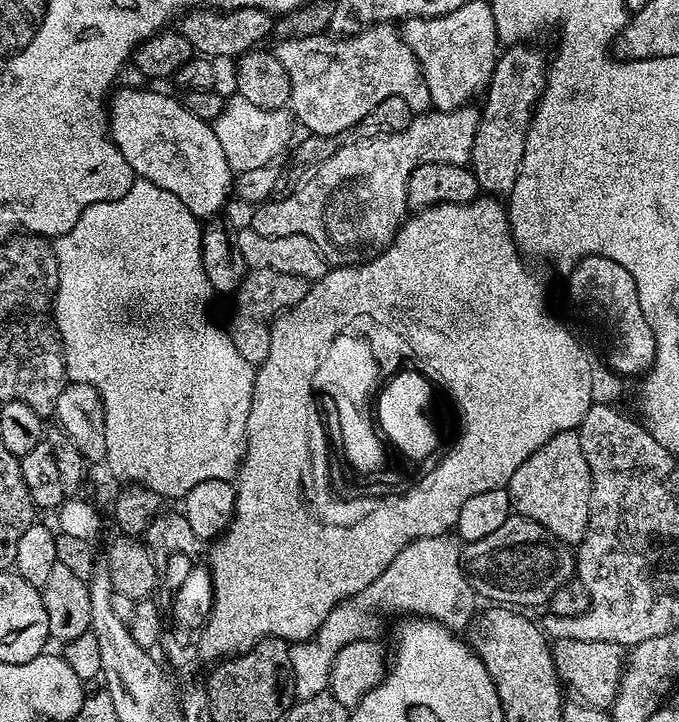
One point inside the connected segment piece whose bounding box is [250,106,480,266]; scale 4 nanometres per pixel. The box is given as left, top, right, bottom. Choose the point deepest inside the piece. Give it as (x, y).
(351, 208)

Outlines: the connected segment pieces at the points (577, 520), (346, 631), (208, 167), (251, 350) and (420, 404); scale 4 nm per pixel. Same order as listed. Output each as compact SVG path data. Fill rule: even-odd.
M579 431L556 432L507 482L508 496L513 509L519 515L538 522L550 534L569 546L579 545L586 534L590 510L590 466L586 466L586 454L582 454Z
M444 533L442 535L431 535L430 538L422 538L412 540L407 546L403 547L402 550L398 552L398 555L395 556L394 561L390 562L388 566L386 566L386 570L382 572L372 582L369 586L366 586L365 590L360 590L358 594L355 596L351 596L350 598L341 602L338 607L335 607L334 610L327 615L325 622L318 628L318 630L312 635L308 640L300 640L295 641L292 645L288 647L288 665L289 665L289 672L292 675L292 686L293 686L293 695L297 699L305 700L306 698L314 697L318 695L320 692L325 691L328 687L329 682L329 671L332 669L332 662L336 657L338 651L342 650L342 648L346 645L349 645L350 642L360 641L360 640L367 640L373 639L377 634L378 626L380 624L379 620L377 619L380 612L406 612L405 615L408 616L415 616L418 618L423 619L430 619L434 621L438 621L440 624L446 626L447 628L451 629L455 632L463 631L467 629L469 622L472 620L472 617L475 616L478 610L478 597L476 592L473 590L472 584L468 580L468 576L464 572L463 567L463 545L460 538L453 533Z
M117 87L111 93L108 110L108 131L112 141L122 150L122 158L130 162L133 173L141 180L154 182L154 186L162 186L162 190L170 190L182 202L186 202L186 210L197 218L212 218L216 211L227 202L234 188L234 173L227 164L226 153L218 142L218 134L213 125L202 118L194 118L190 110L184 108L179 99L167 96L164 92L151 92L151 87L130 89Z
M257 268L249 271L244 281L234 293L236 305L232 308L232 325L227 325L226 331L229 338L234 342L238 354L246 358L253 366L258 366L270 352L270 338L272 333L269 325L288 309L302 302L302 298L308 292L309 281L294 274L282 274L278 270L266 270Z
M402 374L392 384L376 388L368 398L368 420L372 430L404 456L424 456L434 448L436 436L430 422L430 388L416 374Z

